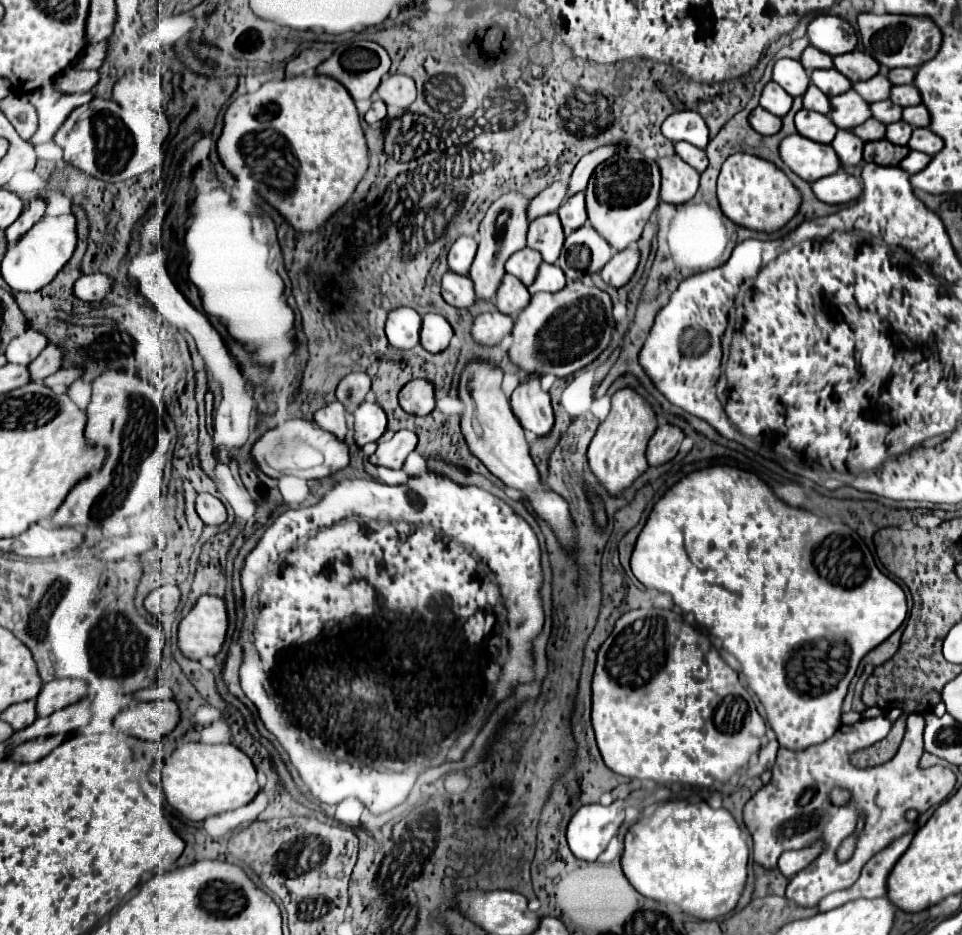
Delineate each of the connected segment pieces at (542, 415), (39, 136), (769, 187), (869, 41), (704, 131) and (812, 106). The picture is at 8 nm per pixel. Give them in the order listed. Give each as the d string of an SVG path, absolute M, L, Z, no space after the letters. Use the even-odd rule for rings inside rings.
M528 376L528 380L512 392L510 400L514 416L520 420L524 430L532 432L538 438L552 430L554 414L550 406L550 396L540 388L538 376Z
M42 86L28 94L29 100L38 112L38 130L28 140L30 146L38 146L50 142L56 130L62 126L66 116L76 108L92 100L92 94L62 94L52 86Z
M732 154L722 164L718 176L718 202L722 212L734 224L746 226L750 230L774 232L796 214L800 206L800 192L774 164L750 154Z
M862 12L858 16L858 32L864 52L870 54L884 68L918 68L930 60L942 42L938 26L928 16L896 16Z
M676 112L672 114L668 120L664 120L662 124L662 134L672 140L674 144L684 140L690 142L696 148L706 148L708 144L708 128L706 122L702 120L702 116L698 112Z
M814 84L808 86L808 90L806 90L806 94L802 98L804 98L804 108L820 112L820 114L828 114L830 112L830 100L828 100L828 96L824 96Z

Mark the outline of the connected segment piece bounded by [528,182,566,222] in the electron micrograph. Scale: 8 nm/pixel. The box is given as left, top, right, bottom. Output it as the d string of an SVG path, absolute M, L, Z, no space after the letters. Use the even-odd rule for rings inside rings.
M554 182L546 190L542 190L528 204L528 222L532 222L538 216L556 212L560 208L560 204L564 202L564 196L566 196L566 184L560 184L560 182Z

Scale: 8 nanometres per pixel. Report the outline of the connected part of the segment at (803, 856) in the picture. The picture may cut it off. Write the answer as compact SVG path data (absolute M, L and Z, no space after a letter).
M816 842L812 848L804 848L804 850L796 850L796 852L784 852L778 858L778 870L786 878L792 878L796 872L800 872L804 866L808 866L823 851L824 842Z

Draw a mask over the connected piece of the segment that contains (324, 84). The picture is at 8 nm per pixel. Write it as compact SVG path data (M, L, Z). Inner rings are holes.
M324 74L270 80L260 90L238 96L226 110L218 154L238 180L252 180L252 188L298 232L312 232L322 226L352 196L368 168L366 140L354 100L340 82Z

